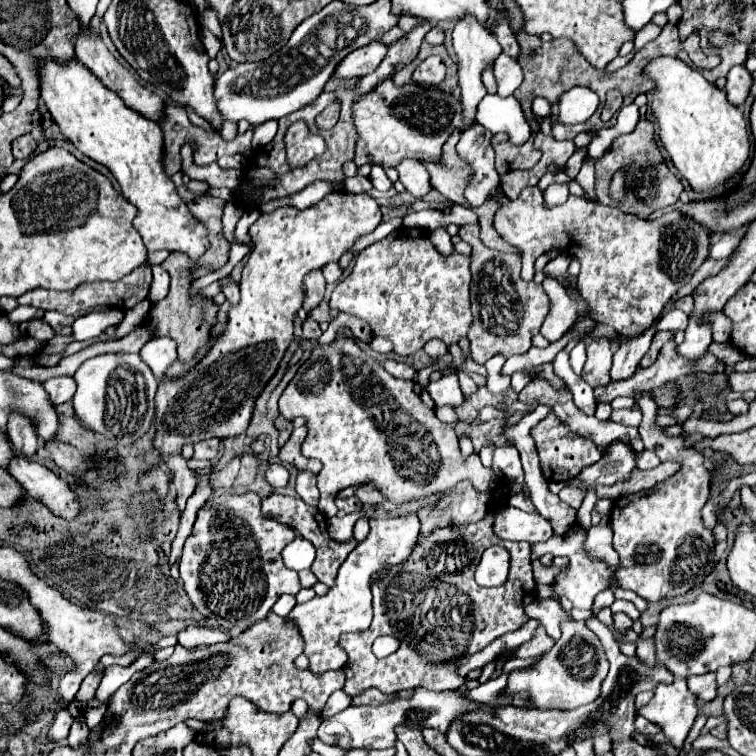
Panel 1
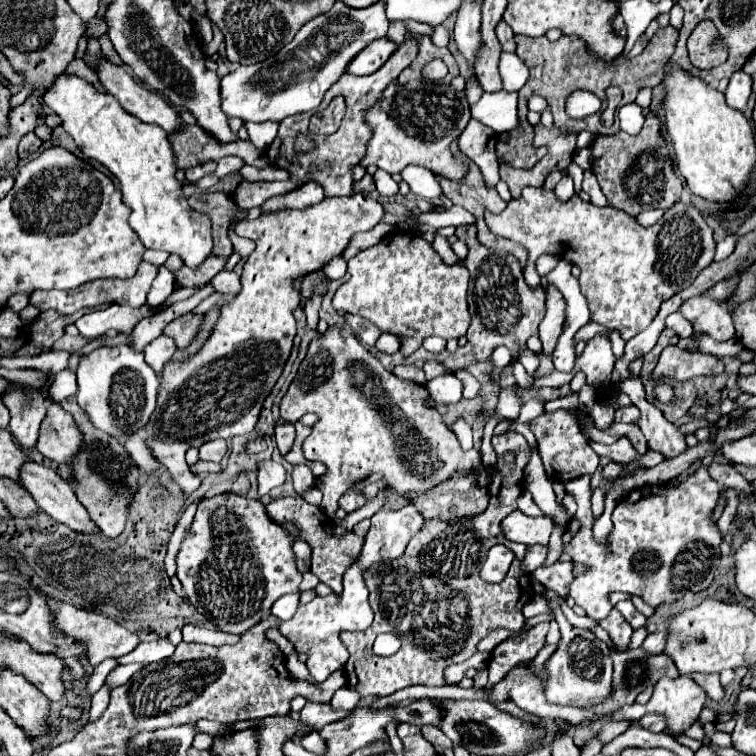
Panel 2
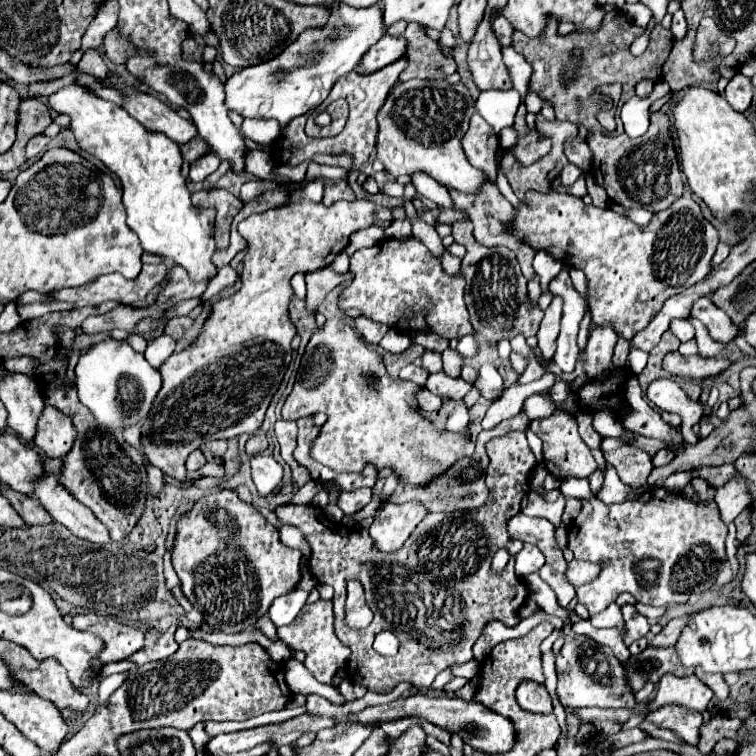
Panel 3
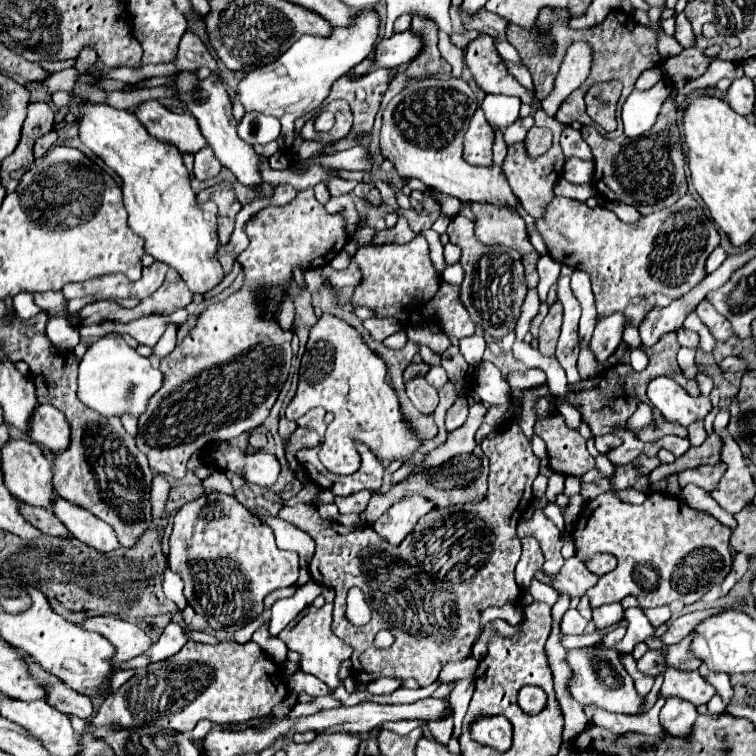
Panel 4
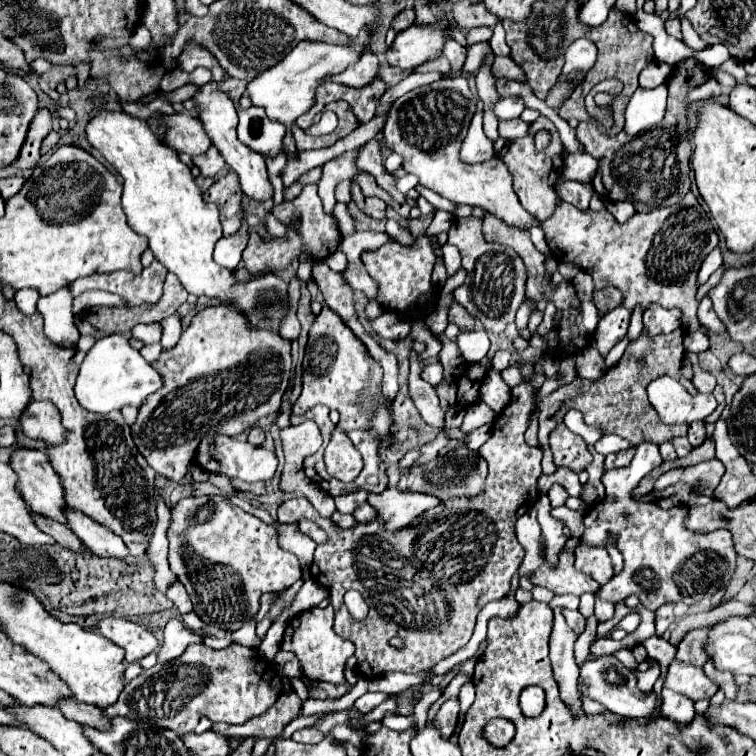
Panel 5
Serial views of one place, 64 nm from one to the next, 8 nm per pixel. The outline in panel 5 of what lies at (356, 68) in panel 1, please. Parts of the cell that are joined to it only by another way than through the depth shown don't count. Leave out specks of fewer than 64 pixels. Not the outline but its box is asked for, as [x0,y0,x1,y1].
[386,22,444,70]

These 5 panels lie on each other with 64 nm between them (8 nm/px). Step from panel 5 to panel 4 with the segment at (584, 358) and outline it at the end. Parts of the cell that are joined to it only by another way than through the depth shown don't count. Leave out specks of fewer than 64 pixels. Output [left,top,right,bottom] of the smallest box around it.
[578,348,596,378]

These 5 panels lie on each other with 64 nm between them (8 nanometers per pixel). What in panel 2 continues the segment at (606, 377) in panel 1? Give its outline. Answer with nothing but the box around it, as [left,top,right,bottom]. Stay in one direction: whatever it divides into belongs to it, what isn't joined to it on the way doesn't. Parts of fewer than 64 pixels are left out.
[578,336,616,388]

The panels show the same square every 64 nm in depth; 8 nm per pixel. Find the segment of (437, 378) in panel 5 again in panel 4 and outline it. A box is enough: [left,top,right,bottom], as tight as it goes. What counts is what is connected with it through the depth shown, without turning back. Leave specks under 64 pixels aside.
[426,366,450,390]

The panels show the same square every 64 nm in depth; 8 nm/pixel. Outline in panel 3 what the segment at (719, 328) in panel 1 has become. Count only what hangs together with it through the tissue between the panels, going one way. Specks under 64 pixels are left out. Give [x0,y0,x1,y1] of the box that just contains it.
[690,296,738,342]

